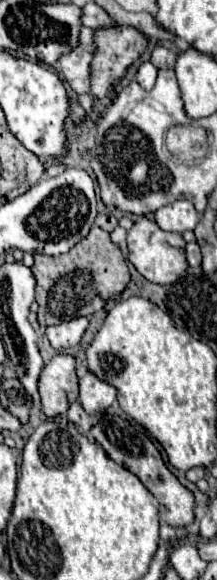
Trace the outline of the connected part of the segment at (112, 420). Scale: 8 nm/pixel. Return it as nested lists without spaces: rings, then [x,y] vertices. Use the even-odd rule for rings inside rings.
[[[103,413],[97,421],[97,425],[91,427],[91,435],[107,451],[107,455],[113,461],[117,461],[117,463],[125,465],[129,471],[133,471],[141,479],[141,483],[155,495],[155,499],[159,501],[159,517],[165,523],[169,523],[171,527],[185,527],[195,521],[193,495],[167,469],[161,453],[149,439],[147,431],[137,421],[133,421],[125,415],[117,415],[117,413]]]

